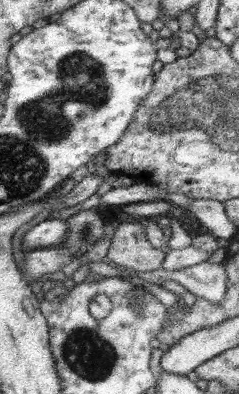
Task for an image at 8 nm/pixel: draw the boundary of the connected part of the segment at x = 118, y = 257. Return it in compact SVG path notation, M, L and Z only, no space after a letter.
M122 223L111 237L107 257L128 269L152 271L162 269L165 252L154 248L146 238L143 223Z

